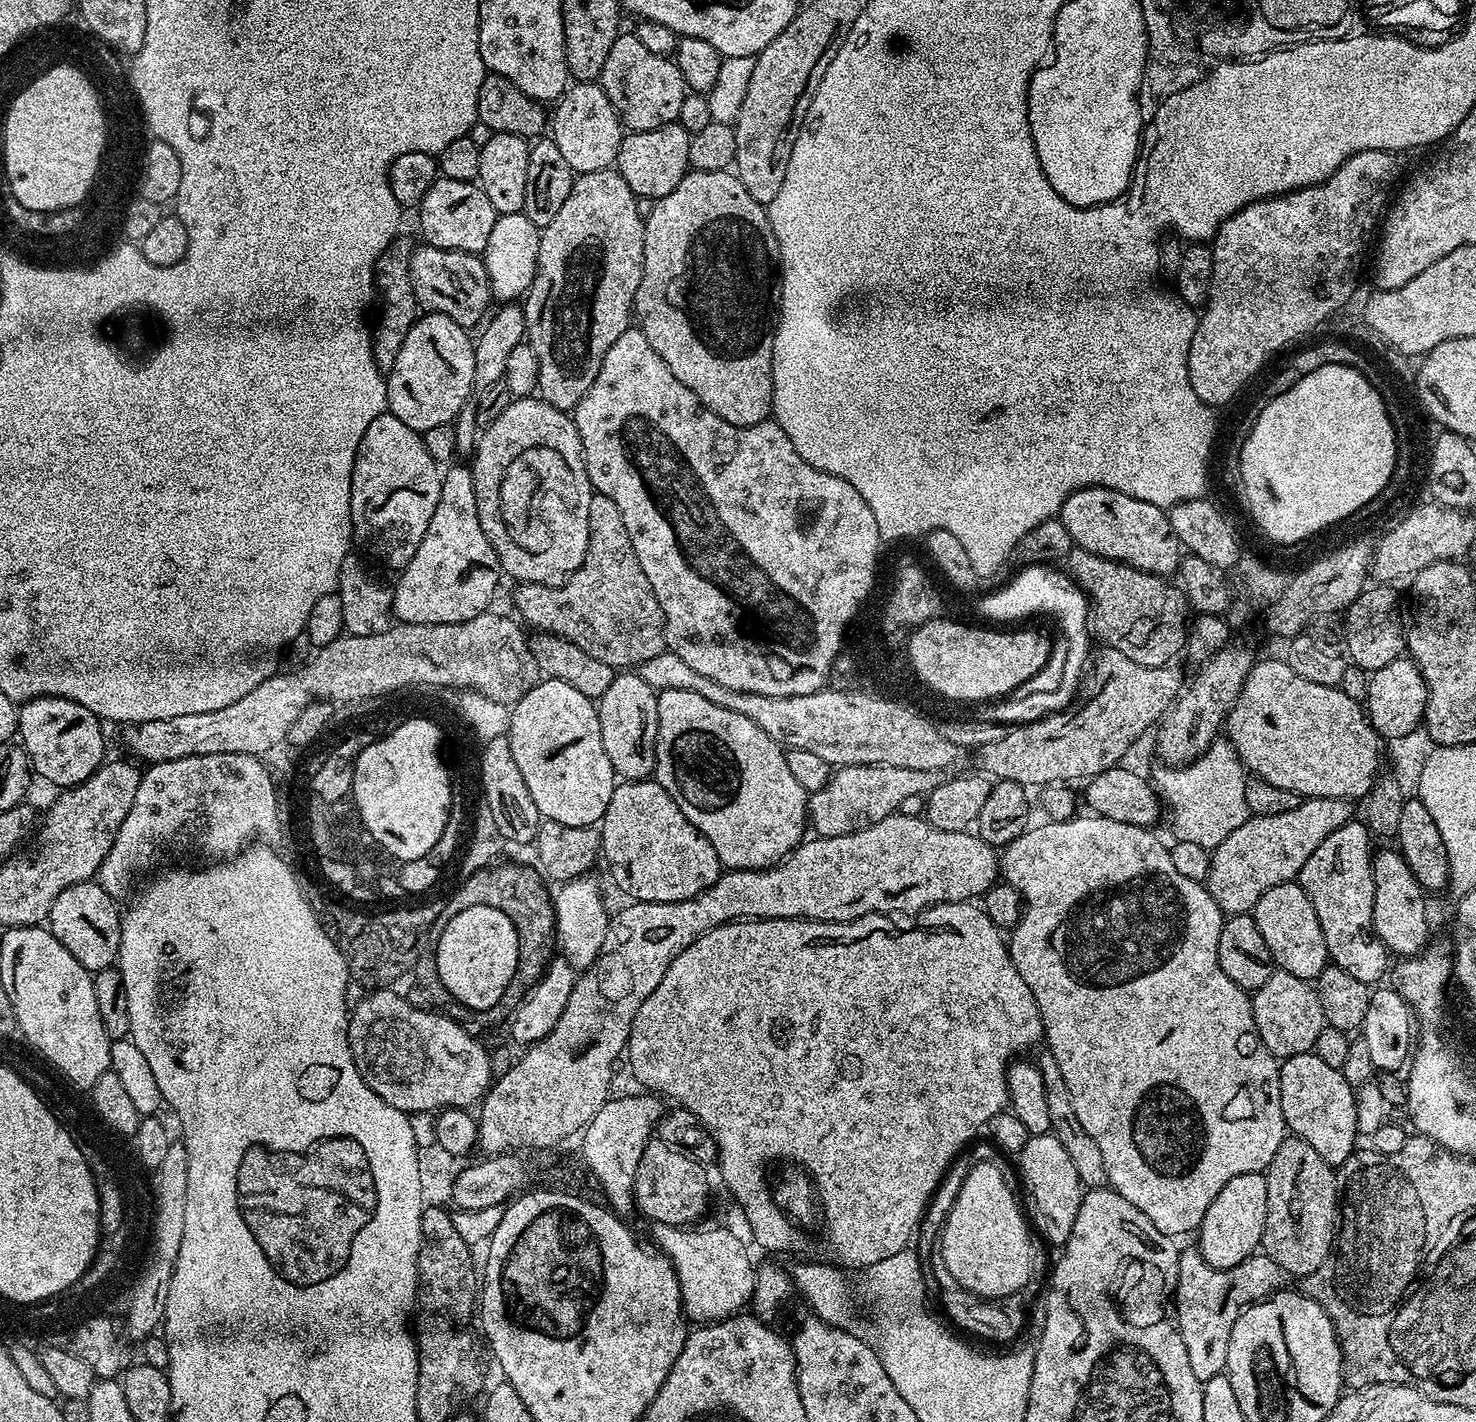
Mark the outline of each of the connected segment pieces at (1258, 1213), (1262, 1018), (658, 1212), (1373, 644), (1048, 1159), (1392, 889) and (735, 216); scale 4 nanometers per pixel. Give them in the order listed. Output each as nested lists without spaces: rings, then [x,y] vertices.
[[[1264,1172],[1238,1174],[1210,1202],[1210,1210],[1200,1220],[1198,1251],[1215,1268],[1233,1268],[1250,1258],[1260,1248],[1260,1239],[1266,1230],[1266,1175]]]
[[[1276,970],[1262,987],[1251,993],[1250,999],[1258,1034],[1273,1056],[1287,1058],[1315,1049],[1318,1034],[1326,1025],[1322,1002],[1318,1002],[1318,994],[1309,981]]]
[[[655,1138],[649,1140],[642,1154],[642,1162],[636,1171],[636,1186],[634,1189],[634,1204],[649,1221],[657,1220],[677,1226],[692,1226],[695,1220],[704,1216],[708,1208],[708,1176],[704,1173],[705,1165],[699,1160],[692,1159],[686,1152],[677,1150],[673,1145]]]
[[[1392,586],[1365,587],[1360,597],[1346,609],[1346,615],[1343,617],[1344,644],[1348,647],[1347,659],[1355,667],[1357,664],[1358,667],[1365,668],[1365,673],[1376,672],[1382,666],[1405,655],[1406,632],[1402,624],[1400,628],[1400,616],[1396,613],[1396,590]]]
[[[1053,1134],[1046,1136],[1029,1136],[1026,1146],[1018,1153],[1020,1176],[1024,1179],[1024,1192],[1028,1195],[1026,1212],[1034,1225],[1035,1231],[1049,1245],[1063,1246],[1074,1230],[1074,1218],[1078,1218],[1084,1201],[1085,1187],[1066,1154],[1065,1146]]]
[[[1395,847],[1384,848],[1372,857],[1372,877],[1376,883],[1374,918],[1372,925],[1376,937],[1396,958],[1411,958],[1423,951],[1428,942],[1428,904],[1424,901],[1426,890],[1406,866],[1406,858]]]
[[[689,170],[682,182],[647,209],[644,222],[644,269],[642,282],[638,286],[638,294],[634,305],[634,320],[640,332],[646,334],[646,342],[654,346],[654,351],[666,366],[670,366],[670,374],[702,402],[718,418],[730,422],[739,428],[754,426],[758,422],[772,416],[772,351],[774,350],[774,333],[778,319],[778,285],[780,282],[780,251],[778,242],[772,233],[768,221],[768,210],[765,205],[750,198],[746,186],[731,171],[727,172],[698,172]]]

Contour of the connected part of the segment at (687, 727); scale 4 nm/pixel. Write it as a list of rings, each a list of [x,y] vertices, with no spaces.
[[[669,688],[663,689],[658,695],[658,718],[660,719],[660,729],[656,739],[654,779],[664,787],[666,794],[670,794],[670,798],[674,798],[674,802],[678,802],[682,814],[686,814],[686,818],[690,818],[693,826],[708,839],[710,846],[714,846],[721,865],[725,869],[770,868],[773,864],[780,863],[784,857],[789,856],[794,849],[800,847],[806,836],[804,824],[806,828],[810,820],[808,814],[810,796],[809,793],[802,790],[802,786],[798,786],[794,774],[790,774],[785,749],[776,744],[774,738],[770,738],[770,734],[766,734],[766,730],[762,730],[762,726],[754,726],[754,722],[750,722],[750,718],[746,718],[746,714],[734,714],[734,710],[726,710],[722,706],[710,702],[710,698],[702,698],[702,694],[694,694],[690,690],[670,690]]]

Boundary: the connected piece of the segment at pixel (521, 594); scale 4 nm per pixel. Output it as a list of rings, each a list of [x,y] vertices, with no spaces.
[[[599,494],[593,495],[590,502],[590,542],[586,546],[586,556],[582,566],[572,573],[563,584],[525,584],[515,585],[516,593],[512,604],[516,607],[515,615],[525,620],[523,623],[536,632],[549,632],[566,638],[586,650],[598,662],[606,662],[613,670],[628,670],[633,666],[645,664],[650,658],[658,658],[666,650],[664,642],[664,615],[658,598],[654,598],[654,586],[650,586],[642,566],[638,566],[638,554],[630,546],[630,534],[626,534],[626,522],[610,498]]]

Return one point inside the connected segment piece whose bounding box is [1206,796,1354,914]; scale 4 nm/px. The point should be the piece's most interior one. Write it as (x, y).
(1265, 851)

